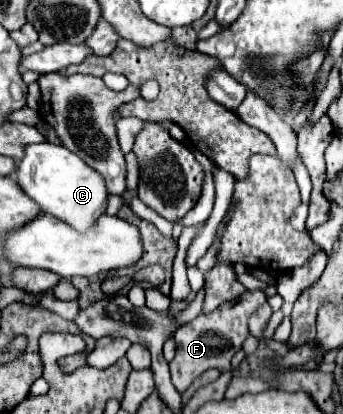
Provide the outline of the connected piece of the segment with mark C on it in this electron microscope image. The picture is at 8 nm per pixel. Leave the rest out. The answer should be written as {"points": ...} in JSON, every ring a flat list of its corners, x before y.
{"points":[[52,142,28,146,24,160,18,162,16,178,20,188,28,196,32,196,46,214,52,214,72,224,78,232,88,232,90,228,94,228,98,218,106,212,108,190,102,174,92,170,80,156,72,154,66,146,58,146]]}

